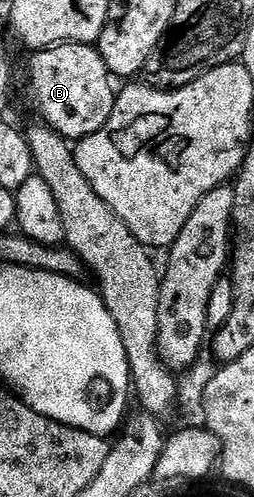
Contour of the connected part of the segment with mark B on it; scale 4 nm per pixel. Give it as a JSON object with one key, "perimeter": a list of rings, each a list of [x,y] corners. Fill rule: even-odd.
{"perimeter":[[[60,43],[57,47],[34,52],[30,58],[31,95],[46,126],[72,141],[84,139],[103,128],[113,113],[117,87],[98,49],[86,43]]]}

